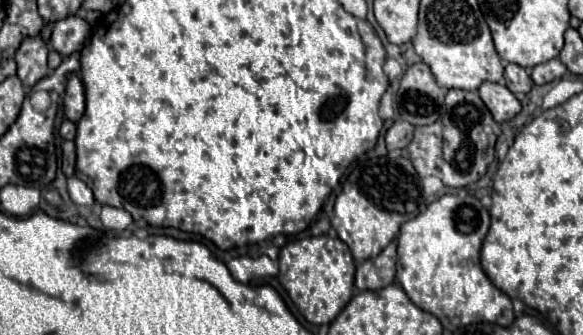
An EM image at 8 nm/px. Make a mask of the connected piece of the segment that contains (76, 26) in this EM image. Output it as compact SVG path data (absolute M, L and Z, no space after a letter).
M67 16L55 22L51 44L61 56L69 56L83 46L87 32L89 32L89 24L81 16Z

